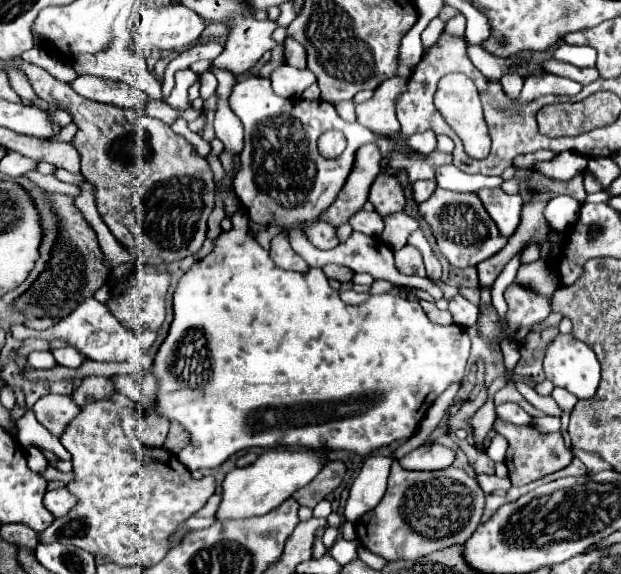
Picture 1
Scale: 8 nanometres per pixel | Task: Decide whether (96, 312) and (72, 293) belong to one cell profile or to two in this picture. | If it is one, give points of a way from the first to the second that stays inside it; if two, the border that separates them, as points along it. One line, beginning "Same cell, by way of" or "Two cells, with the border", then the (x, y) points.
Two cells, with the border (60, 320), (70, 315), (70, 313), (74, 311), (74, 309), (78, 307), (78, 305), (82, 303), (84, 299), (94, 296)

